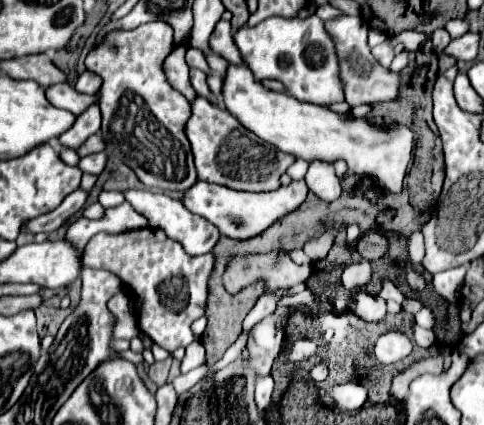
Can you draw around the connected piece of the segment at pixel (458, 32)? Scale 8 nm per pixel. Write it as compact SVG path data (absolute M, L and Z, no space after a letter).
M459 18L449 20L447 26L445 26L445 30L449 32L451 40L455 40L455 38L459 38L459 36L463 36L467 32L467 22L465 20L459 20Z

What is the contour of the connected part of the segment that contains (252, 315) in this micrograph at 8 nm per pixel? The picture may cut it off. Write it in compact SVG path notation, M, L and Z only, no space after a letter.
M283 290L277 294L262 295L252 308L251 312L247 314L245 322L243 322L243 330L249 332L257 322L261 322L263 318L271 315L276 309L276 303L283 296Z

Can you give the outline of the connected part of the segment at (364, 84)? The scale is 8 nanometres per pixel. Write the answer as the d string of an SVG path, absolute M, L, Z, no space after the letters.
M341 14L333 20L327 20L325 30L329 30L329 36L337 48L341 80L343 80L343 88L345 88L345 102L349 106L359 106L359 104L373 104L373 102L391 100L391 80L399 80L399 74L391 74L387 68L383 68L373 58L371 48L367 44L365 20L361 16Z

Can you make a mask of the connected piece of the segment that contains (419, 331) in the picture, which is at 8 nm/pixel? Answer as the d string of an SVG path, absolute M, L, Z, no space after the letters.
M413 326L413 339L422 348L429 348L437 342L432 330L424 329L423 326Z

